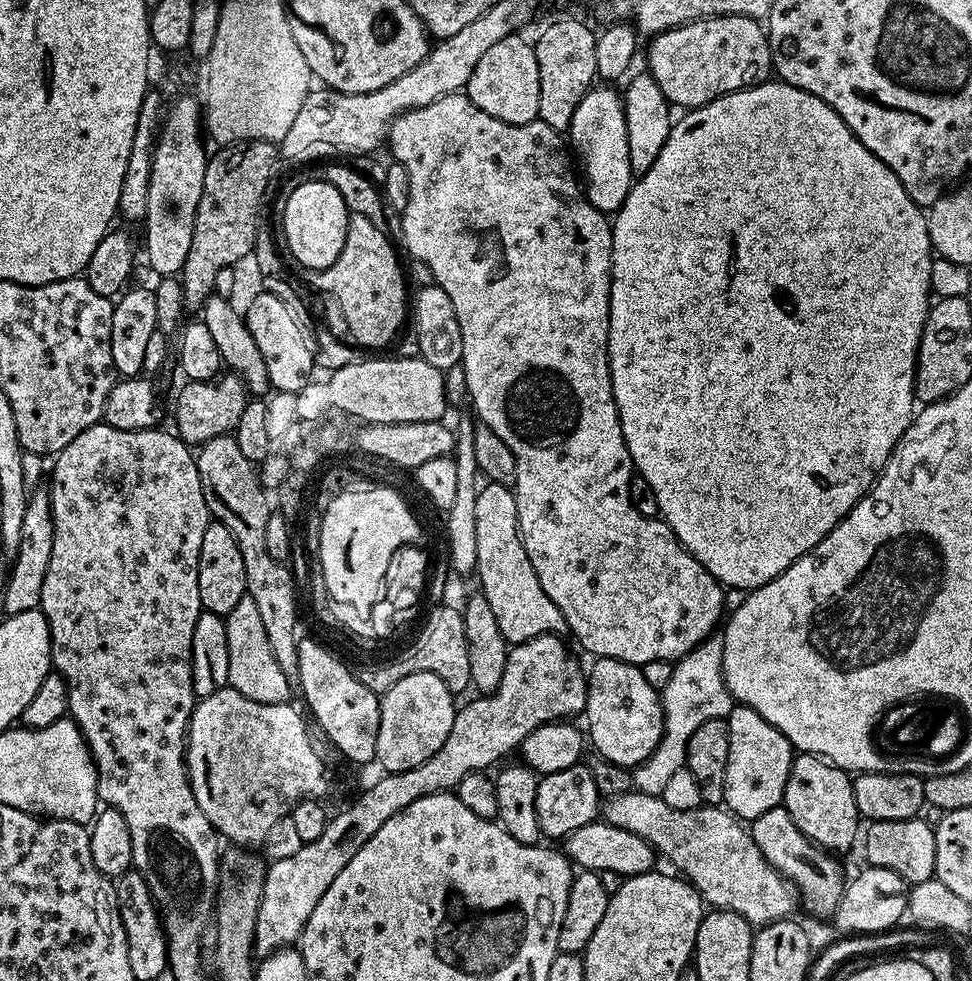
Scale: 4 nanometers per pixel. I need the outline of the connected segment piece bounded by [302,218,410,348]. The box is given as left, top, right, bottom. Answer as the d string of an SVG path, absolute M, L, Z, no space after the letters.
M359 218L358 226L360 229L357 232L355 229L354 234L348 235L342 246L342 254L338 254L330 267L305 271L302 280L309 289L329 292L336 299L336 304L348 323L348 332L353 336L351 339L357 345L380 348L401 335L404 315L407 317L410 312L410 292L408 296L404 289L404 276L400 273L400 264L388 241L387 231L376 228L374 222L366 218Z

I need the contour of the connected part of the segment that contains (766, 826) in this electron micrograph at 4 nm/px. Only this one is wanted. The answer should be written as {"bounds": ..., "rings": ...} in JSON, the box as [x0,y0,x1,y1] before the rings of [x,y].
{"bounds":[750,806,846,917],"rings":[[[782,806],[766,810],[766,814],[751,821],[750,831],[764,857],[780,871],[781,876],[798,893],[799,899],[802,901],[802,908],[804,904],[805,910],[813,912],[816,916],[831,917],[835,913],[846,887],[845,877],[840,877],[835,862],[828,857],[831,855],[824,854],[817,864],[811,864],[808,861],[810,841],[807,836],[801,834],[796,823],[792,821],[792,815]]]}

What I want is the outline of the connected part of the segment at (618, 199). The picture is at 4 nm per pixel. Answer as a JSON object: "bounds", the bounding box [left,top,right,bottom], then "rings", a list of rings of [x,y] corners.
{"bounds":[566,86,634,214],"rings":[[[612,86],[600,87],[604,88],[589,88],[582,102],[578,102],[578,110],[574,110],[574,118],[566,132],[584,167],[582,180],[586,185],[588,201],[602,213],[615,214],[626,202],[628,191],[634,183],[634,173],[630,166],[630,142],[621,93],[615,92]]]}

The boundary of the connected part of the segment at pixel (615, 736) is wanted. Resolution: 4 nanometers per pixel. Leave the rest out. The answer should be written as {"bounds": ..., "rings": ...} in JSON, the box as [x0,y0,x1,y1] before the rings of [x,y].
{"bounds":[582,658,664,769],"rings":[[[596,658],[587,669],[588,697],[582,713],[588,719],[586,736],[596,747],[595,755],[619,768],[635,769],[643,765],[648,755],[664,736],[664,705],[662,696],[646,682],[640,666],[614,658]]]}

